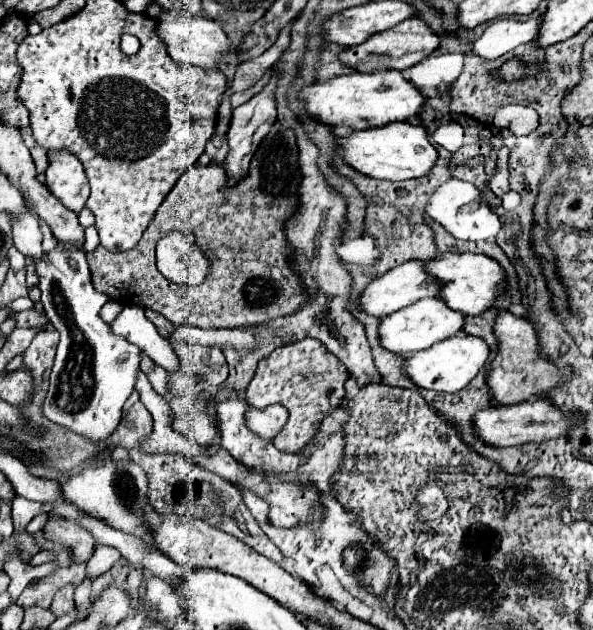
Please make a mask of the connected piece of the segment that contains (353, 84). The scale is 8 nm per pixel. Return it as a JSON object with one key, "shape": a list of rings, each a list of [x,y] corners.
{"shape":[[[373,71],[373,73],[349,73],[335,79],[317,81],[307,87],[301,97],[305,99],[307,113],[327,125],[345,125],[357,131],[385,127],[393,121],[407,121],[421,113],[427,97],[403,77],[401,71]]]}

